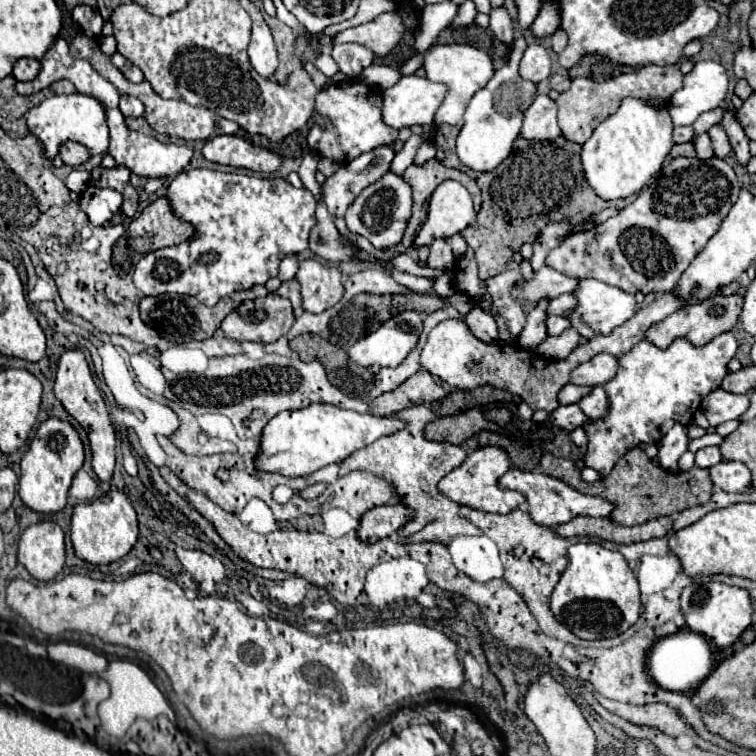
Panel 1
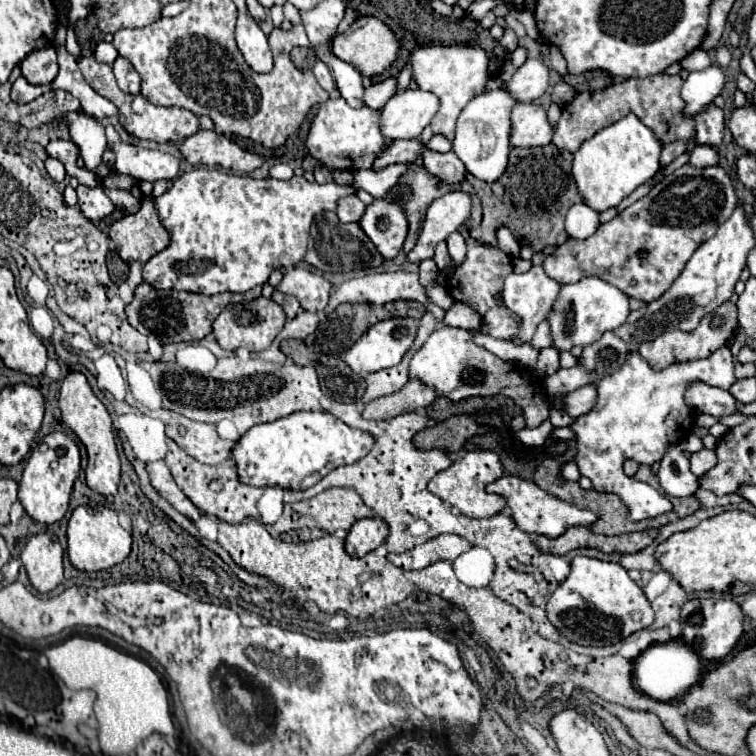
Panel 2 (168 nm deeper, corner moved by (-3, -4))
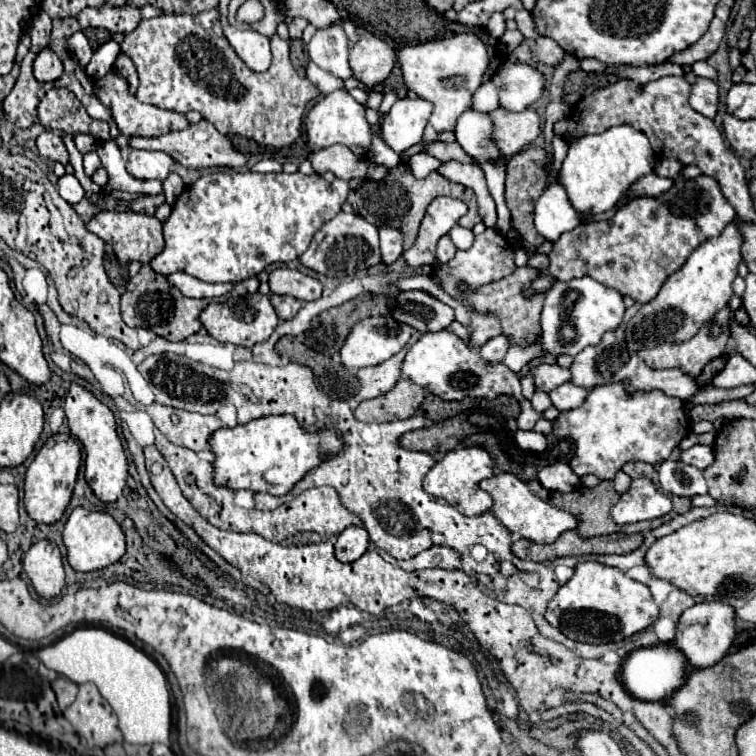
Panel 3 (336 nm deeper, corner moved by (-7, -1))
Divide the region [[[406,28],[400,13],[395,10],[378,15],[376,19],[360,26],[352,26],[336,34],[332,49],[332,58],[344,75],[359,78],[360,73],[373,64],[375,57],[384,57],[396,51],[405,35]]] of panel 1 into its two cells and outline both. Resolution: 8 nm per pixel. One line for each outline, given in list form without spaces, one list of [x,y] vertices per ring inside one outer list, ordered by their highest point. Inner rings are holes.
[[[392,10],[378,15],[373,21],[338,32],[333,44],[359,43],[371,49],[375,57],[382,58],[396,51],[405,32],[400,13]]]
[[[340,43],[334,44],[333,47],[332,58],[338,64],[340,71],[352,78],[359,78],[360,73],[375,60],[371,49],[359,43]]]

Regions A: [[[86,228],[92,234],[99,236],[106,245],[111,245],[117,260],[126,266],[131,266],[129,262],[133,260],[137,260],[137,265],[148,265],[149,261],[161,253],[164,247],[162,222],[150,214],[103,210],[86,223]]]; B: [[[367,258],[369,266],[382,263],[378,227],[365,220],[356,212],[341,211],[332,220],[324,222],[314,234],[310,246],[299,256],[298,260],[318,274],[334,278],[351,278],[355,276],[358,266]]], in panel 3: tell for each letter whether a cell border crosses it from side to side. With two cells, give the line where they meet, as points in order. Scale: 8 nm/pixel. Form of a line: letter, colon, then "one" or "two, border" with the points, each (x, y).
A: one
B: one

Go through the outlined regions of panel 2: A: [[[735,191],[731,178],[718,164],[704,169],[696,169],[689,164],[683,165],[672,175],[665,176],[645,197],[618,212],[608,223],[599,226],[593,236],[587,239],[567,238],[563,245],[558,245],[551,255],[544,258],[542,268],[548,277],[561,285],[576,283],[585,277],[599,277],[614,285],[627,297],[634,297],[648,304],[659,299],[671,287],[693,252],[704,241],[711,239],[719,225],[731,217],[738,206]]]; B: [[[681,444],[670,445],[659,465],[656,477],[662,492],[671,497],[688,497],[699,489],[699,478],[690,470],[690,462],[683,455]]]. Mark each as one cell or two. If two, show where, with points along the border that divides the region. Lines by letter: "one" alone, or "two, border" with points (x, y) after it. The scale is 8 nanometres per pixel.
A: one
B: one

